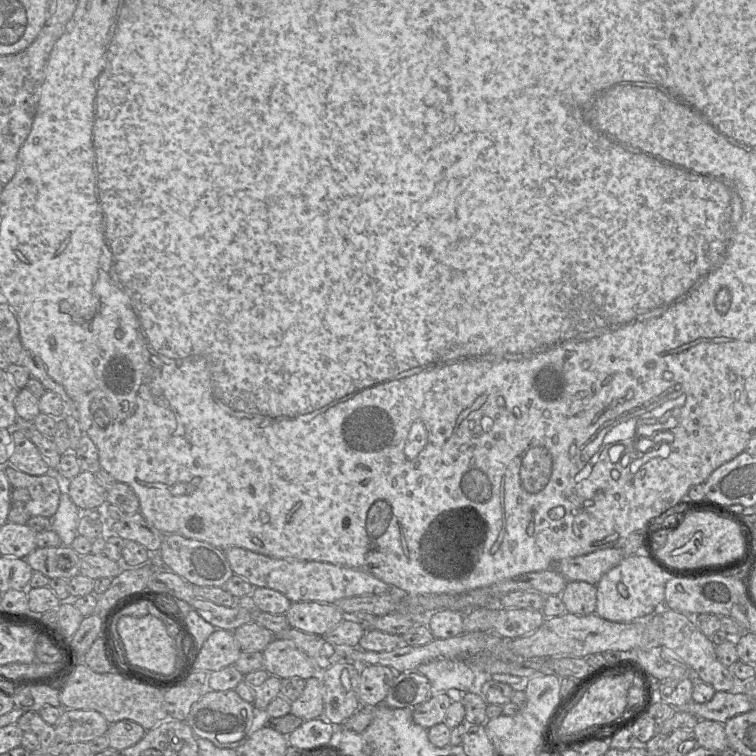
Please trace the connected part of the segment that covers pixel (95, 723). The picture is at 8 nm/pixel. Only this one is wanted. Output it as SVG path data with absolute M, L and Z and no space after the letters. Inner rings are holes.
M63 709L54 725L56 734L68 744L90 742L106 734L110 723L94 710Z

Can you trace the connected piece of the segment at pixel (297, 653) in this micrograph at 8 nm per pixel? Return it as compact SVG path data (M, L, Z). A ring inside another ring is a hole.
M275 638L262 653L264 669L279 678L299 677L306 680L321 672L290 640Z

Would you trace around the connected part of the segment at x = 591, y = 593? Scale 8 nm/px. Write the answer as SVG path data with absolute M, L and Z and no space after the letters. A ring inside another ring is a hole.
M568 581L560 597L568 613L588 615L596 611L597 589L588 582Z

